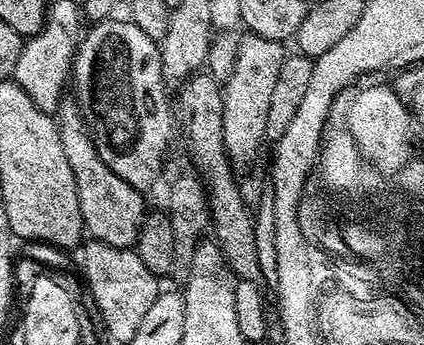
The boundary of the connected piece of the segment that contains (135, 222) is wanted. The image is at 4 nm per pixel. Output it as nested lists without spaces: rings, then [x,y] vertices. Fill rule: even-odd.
[[[62,98],[56,124],[67,165],[71,165],[75,177],[84,230],[88,234],[90,231],[93,234],[90,236],[98,243],[132,248],[140,237],[141,227],[147,216],[145,203],[141,200],[144,199],[142,192],[123,181],[123,177],[116,175],[99,157],[99,153],[93,148],[93,140],[83,126],[81,109],[72,98]]]

